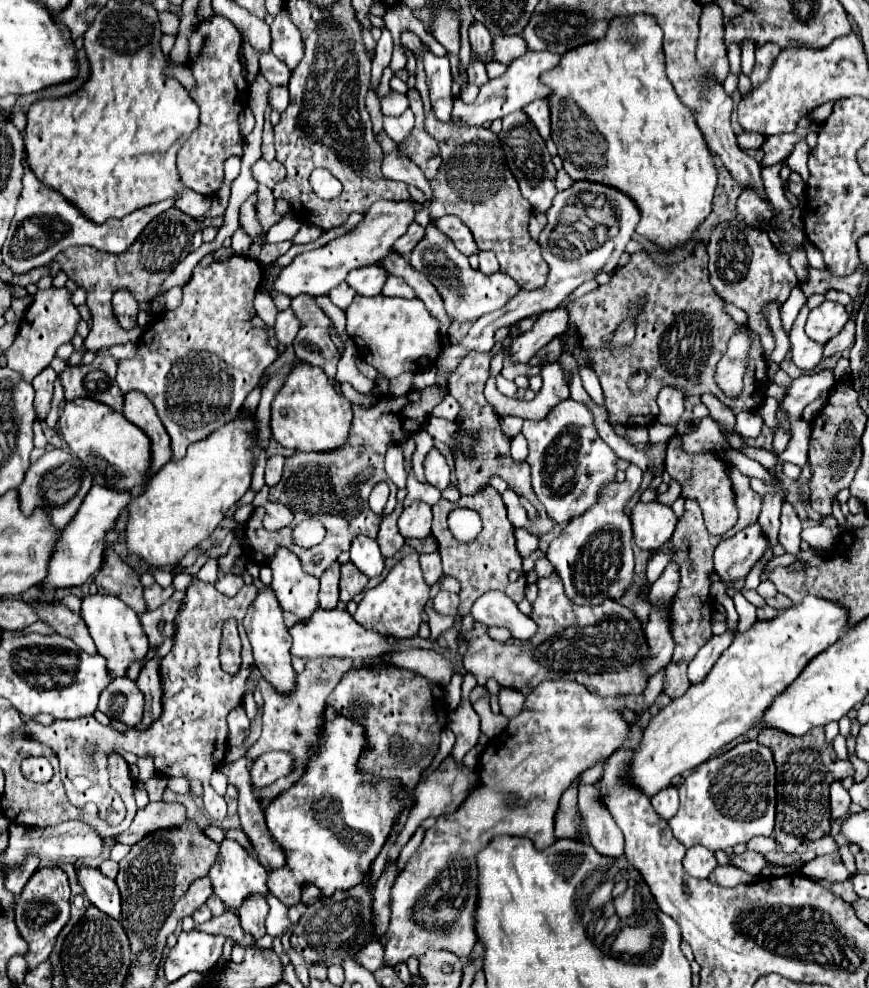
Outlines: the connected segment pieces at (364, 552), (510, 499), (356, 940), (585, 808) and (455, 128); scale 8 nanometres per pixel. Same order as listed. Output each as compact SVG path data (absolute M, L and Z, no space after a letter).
M356 536L350 546L350 560L360 568L368 578L380 576L384 570L384 556L380 554L378 542L368 536Z
M506 490L506 492L502 492L502 498L504 498L504 504L508 508L508 520L514 526L526 526L528 524L528 516L526 516L526 508L518 500L518 494Z
M366 876L360 884L350 890L338 890L332 896L320 896L314 904L306 908L300 916L298 924L292 932L292 950L298 952L306 964L324 964L332 966L342 962L354 952L358 954L370 940L376 938L374 934L374 912L372 912L372 886L370 876Z
M580 786L578 806L584 820L584 828L588 834L590 844L606 856L622 856L624 854L624 836L620 828L616 826L614 816L606 808L604 800L600 798L600 792L596 786Z
M430 110L426 114L426 130L438 140L440 152L442 152L442 164L438 170L438 176L432 186L432 204L430 204L430 216L440 218L444 214L454 214L458 216L472 232L474 242L478 244L480 250L492 250L500 262L500 270L510 274L522 288L534 290L540 288L546 282L546 272L548 264L544 262L540 254L540 246L536 240L530 238L528 234L528 220L532 216L532 208L526 202L526 198L518 190L518 182L514 180L510 168L506 168L506 158L502 152L502 144L498 136L484 126L464 126L458 122L440 122Z

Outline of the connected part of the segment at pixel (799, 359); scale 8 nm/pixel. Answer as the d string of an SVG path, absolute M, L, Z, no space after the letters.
M804 304L800 314L798 314L798 318L796 318L796 322L794 322L794 326L792 326L792 332L790 332L792 360L802 370L812 370L822 358L822 344L816 344L804 332L804 324L806 324L808 312L810 312L810 308Z

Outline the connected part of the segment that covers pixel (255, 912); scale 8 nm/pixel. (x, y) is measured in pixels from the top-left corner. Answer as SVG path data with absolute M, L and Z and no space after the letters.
M252 894L248 896L240 908L238 908L238 916L240 916L240 922L242 922L242 928L244 932L250 932L254 934L254 938L260 938L266 934L264 930L264 922L266 922L266 916L268 916L268 902L264 896L260 894Z

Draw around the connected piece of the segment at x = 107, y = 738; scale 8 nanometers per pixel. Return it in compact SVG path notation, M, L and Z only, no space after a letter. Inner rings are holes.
M192 574L192 582L186 588L184 600L180 602L180 610L176 616L176 634L174 634L174 646L172 650L160 660L160 676L162 676L162 712L160 718L156 718L148 728L138 730L138 726L130 726L126 732L114 730L112 726L104 726L100 724L94 716L84 716L84 718L76 718L76 720L56 720L52 726L42 726L38 722L28 722L26 724L26 732L30 732L30 736L38 736L38 740L50 744L54 748L54 752L58 754L60 764L60 775L66 788L66 794L70 798L70 802L76 808L84 808L86 804L96 804L98 806L98 818L102 818L106 824L116 826L124 820L124 806L122 800L118 798L118 794L108 786L108 776L106 776L106 762L108 756L114 750L124 750L124 752L132 752L132 754L140 754L142 758L152 758L156 772L164 774L166 778L170 776L184 776L188 780L200 780L204 784L204 808L206 812L216 820L224 820L226 818L226 800L214 792L214 788L210 786L210 776L212 772L222 764L224 760L224 752L226 752L226 734L228 734L228 726L226 726L226 716L232 708L236 708L246 692L246 678L248 678L248 666L252 664L252 652L250 652L250 640L246 636L246 630L242 626L242 618L246 614L246 608L252 604L256 596L256 586L254 584L244 584L242 590L234 596L228 598L224 594L220 594L212 584L200 582L196 574ZM228 618L236 618L238 626L240 626L240 638L242 638L242 666L238 670L238 674L228 674L222 670L219 658L219 646L222 636L222 624Z

